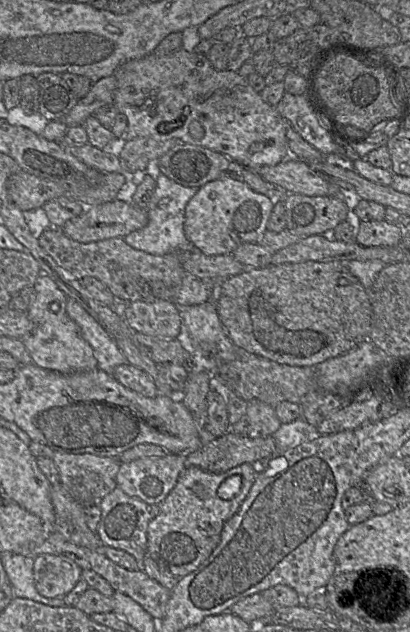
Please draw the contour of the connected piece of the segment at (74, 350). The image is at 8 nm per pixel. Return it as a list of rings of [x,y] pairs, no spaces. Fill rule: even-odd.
[[[41,273],[35,283],[33,301],[27,309],[33,323],[33,331],[23,339],[32,363],[38,367],[61,373],[90,371],[97,368],[93,349],[80,335],[78,325],[68,316],[66,304],[69,298],[57,286],[55,281]]]

